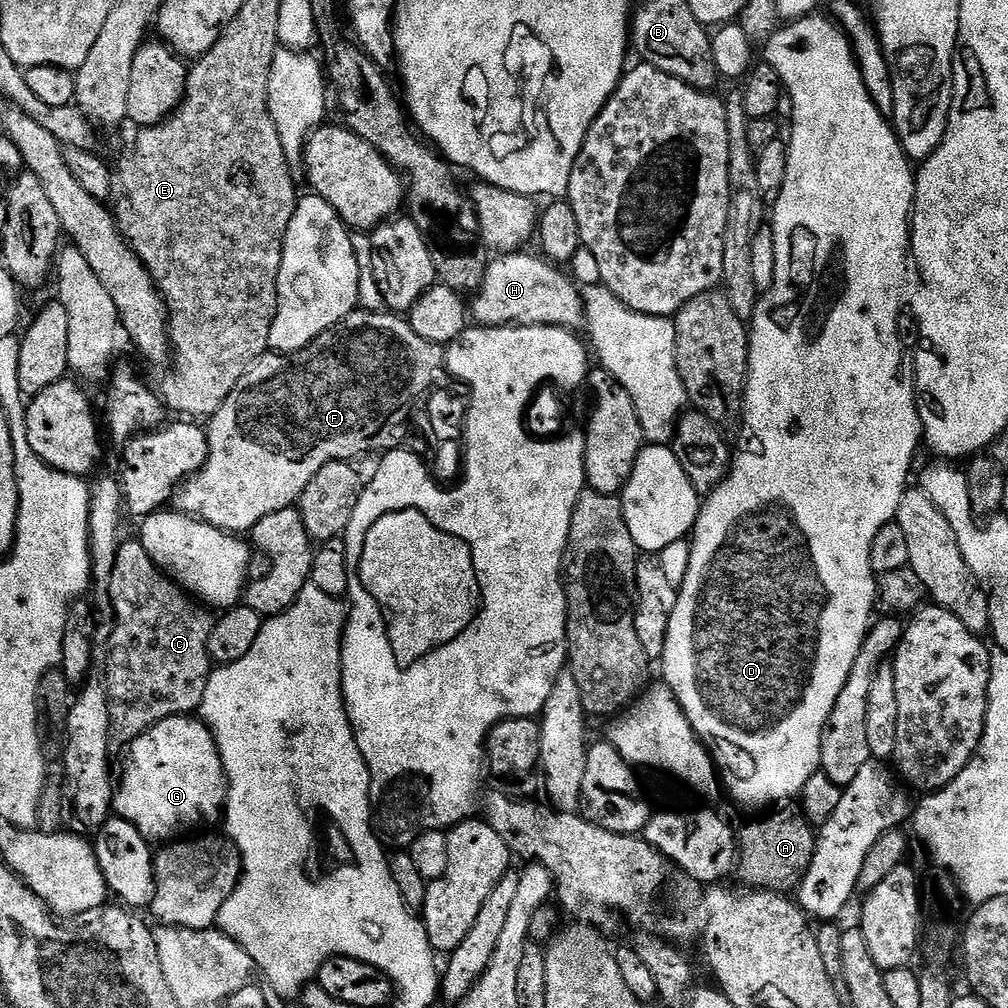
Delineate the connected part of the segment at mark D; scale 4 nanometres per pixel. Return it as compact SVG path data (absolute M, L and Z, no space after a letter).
M811 14L803 19L793 19L787 27L777 32L774 37L775 43L780 43L780 48L784 51L785 66L792 68L790 91L794 98L794 114L790 121L792 137L787 137L786 140L788 146L786 182L778 194L778 202L771 205L770 208L770 227L774 234L774 286L770 286L770 290L757 299L756 309L752 315L748 333L748 381L744 391L742 425L744 424L744 428L748 431L748 436L752 441L748 444L748 452L737 451L735 453L732 466L728 469L728 476L703 501L700 516L696 520L696 527L690 533L692 546L690 566L688 567L686 578L679 585L676 593L676 605L674 606L674 614L670 614L670 630L666 634L666 650L662 661L662 667L664 667L663 682L668 684L670 690L677 696L677 701L681 704L690 726L710 749L715 763L723 771L725 768L732 775L728 780L728 788L732 791L733 798L741 800L744 804L776 804L779 800L790 799L791 796L792 799L799 797L800 791L806 786L806 782L810 782L810 778L815 772L821 771L820 751L822 750L824 729L827 728L828 719L834 710L834 702L838 702L838 694L842 694L842 686L846 686L846 678L850 678L850 670L854 670L854 662L858 658L858 650L862 650L862 642L868 637L868 630L874 623L872 612L874 613L878 580L872 570L870 548L874 538L878 538L878 530L882 530L882 526L895 521L898 506L902 502L905 491L910 484L908 475L912 472L912 459L916 456L916 447L921 447L922 444L920 411L916 408L916 394L909 385L908 388L904 385L904 380L900 377L900 367L904 364L904 348L900 345L900 299L904 296L904 279L908 276L908 268L910 272L912 203L916 197L914 168L908 157L904 155L900 140L896 137L889 117L883 116L878 110L878 106L874 106L874 102L866 90L866 82L862 82L860 65L856 62L856 55L852 53L852 43L849 42L847 34L835 20L827 15L824 15L825 17L818 15Z

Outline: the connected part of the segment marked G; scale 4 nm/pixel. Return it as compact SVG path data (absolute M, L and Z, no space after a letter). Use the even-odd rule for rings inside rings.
M189 714L186 716L171 716L170 718L166 718L162 722L158 722L153 728L150 730L146 730L146 734L142 734L137 740L133 742L133 744L127 745L126 752L128 752L128 757L124 760L124 777L119 777L118 780L118 787L115 789L114 792L114 812L117 817L121 820L125 820L126 822L130 822L131 824L136 827L137 830L139 830L142 835L144 836L144 839L149 842L157 842L156 840L160 840L159 842L172 842L175 841L177 838L184 838L187 837L189 834L195 833L197 830L195 828L200 828L204 824L204 816L208 820L216 820L225 815L226 809L228 807L228 776L224 772L224 763L222 762L222 758L220 757L220 751L218 750L218 746L216 745L216 740L212 736L212 731L208 729L208 725L204 723L203 719L197 718L195 715Z

